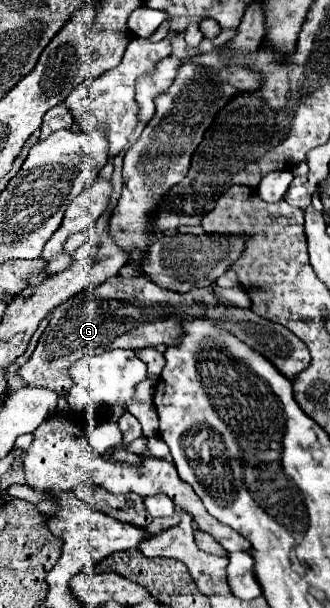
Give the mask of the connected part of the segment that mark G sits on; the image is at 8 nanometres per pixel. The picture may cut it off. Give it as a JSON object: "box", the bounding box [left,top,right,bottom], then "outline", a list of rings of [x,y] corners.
{"box":[18,277,310,395],"outline":[[[114,277],[90,291],[82,291],[70,303],[56,307],[52,319],[42,333],[32,357],[18,369],[18,375],[28,387],[44,387],[58,395],[64,395],[72,387],[68,369],[86,355],[96,355],[108,349],[144,349],[164,345],[176,345],[184,337],[182,321],[192,317],[206,317],[214,321],[216,327],[222,327],[236,335],[242,343],[264,355],[274,363],[284,377],[292,379],[310,365],[308,347],[286,327],[258,317],[250,309],[240,309],[222,303],[212,287],[192,289],[188,293],[176,293],[170,289],[160,289],[148,277]]]}

